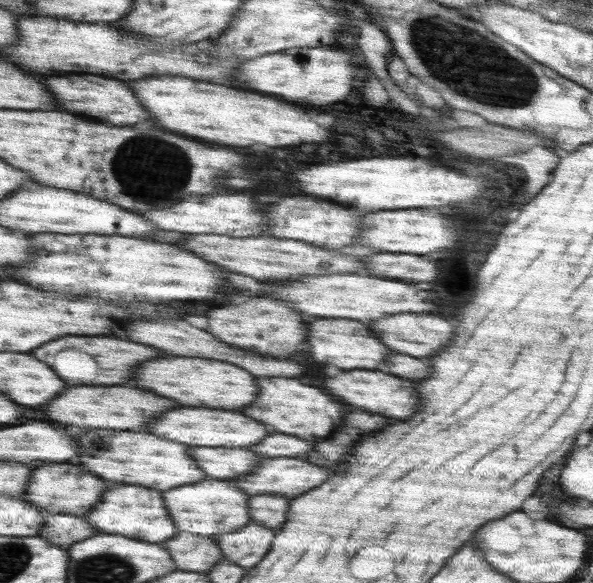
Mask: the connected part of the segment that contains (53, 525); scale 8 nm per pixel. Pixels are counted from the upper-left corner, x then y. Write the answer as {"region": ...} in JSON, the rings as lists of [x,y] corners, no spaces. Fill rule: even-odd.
{"region":[[[55,514],[47,518],[47,528],[43,530],[41,537],[46,538],[54,546],[69,548],[95,534],[99,534],[99,530],[81,516]]]}

